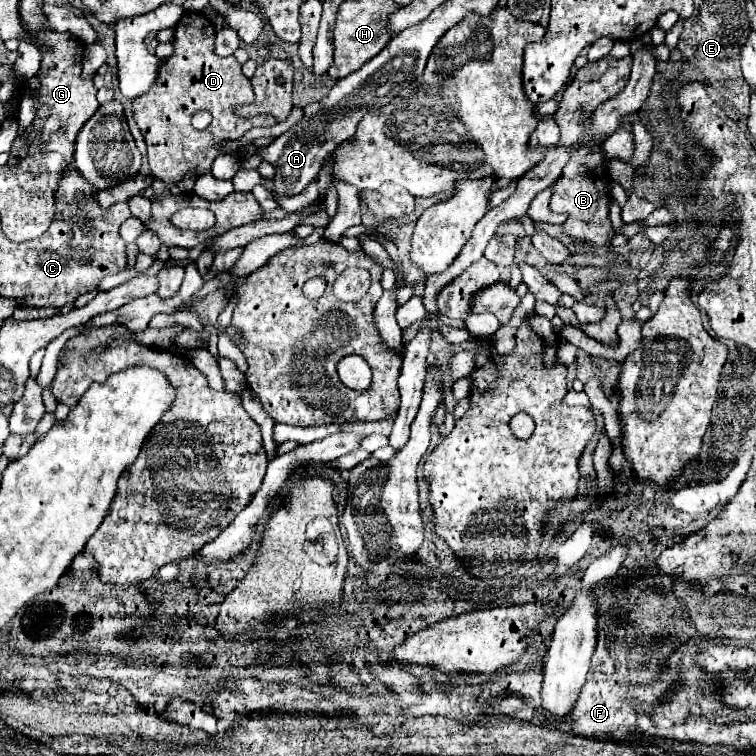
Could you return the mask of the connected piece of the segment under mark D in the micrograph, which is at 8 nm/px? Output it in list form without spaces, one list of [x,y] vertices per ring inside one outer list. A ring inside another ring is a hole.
[[[187,12],[175,26],[173,54],[163,60],[155,84],[147,94],[133,100],[133,116],[147,144],[151,174],[169,184],[177,184],[189,170],[207,174],[211,162],[219,154],[215,152],[215,142],[237,140],[255,126],[277,124],[273,114],[259,114],[249,120],[233,114],[233,106],[251,104],[255,100],[255,92],[249,78],[243,76],[241,64],[235,56],[221,58],[213,52],[213,40],[213,22],[201,12]],[[199,110],[209,110],[213,114],[213,122],[205,130],[195,130],[191,126],[191,116]]]

